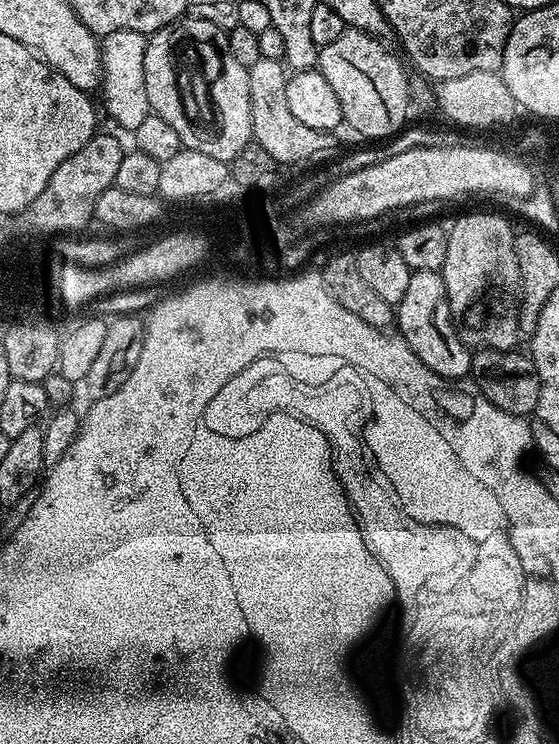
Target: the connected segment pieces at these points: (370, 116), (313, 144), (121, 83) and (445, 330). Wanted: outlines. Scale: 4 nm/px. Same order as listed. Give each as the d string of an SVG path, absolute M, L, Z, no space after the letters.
M345 27L342 38L318 52L318 71L338 97L343 123L349 124L358 135L369 136L372 142L396 136L405 127L410 105L410 76L400 65L401 57L396 57L384 43L383 39L358 28Z
M260 58L254 66L247 68L250 82L250 114L252 115L252 139L276 160L277 165L314 164L324 166L332 155L335 157L336 140L332 132L314 130L298 122L298 117L290 111L290 101L286 96L289 73L278 60Z
M114 30L103 37L100 45L100 62L102 65L102 93L104 104L112 115L112 120L120 128L134 130L150 114L146 98L146 46L148 36L134 30Z
M418 270L412 273L410 283L406 286L406 294L402 294L402 302L395 305L394 324L410 350L414 350L416 357L427 368L434 370L434 374L451 382L471 373L472 352L456 332L446 298L446 282L440 272Z

